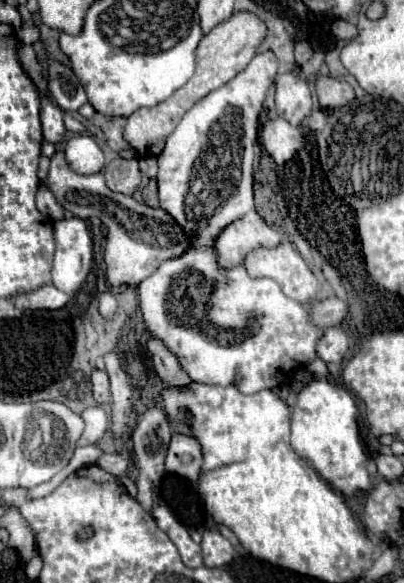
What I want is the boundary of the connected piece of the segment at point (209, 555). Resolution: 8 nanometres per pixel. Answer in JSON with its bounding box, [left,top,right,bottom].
[202,531,234,567]

